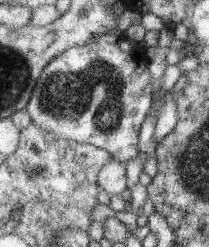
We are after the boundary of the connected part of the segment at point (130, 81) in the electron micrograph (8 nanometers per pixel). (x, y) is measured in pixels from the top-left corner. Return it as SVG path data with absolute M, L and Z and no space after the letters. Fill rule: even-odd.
M112 31L108 35L94 37L94 41L90 41L88 45L68 49L46 66L26 110L33 122L42 129L56 133L58 137L68 141L105 149L116 161L126 165L130 159L138 157L140 131L152 109L156 93L148 61L145 45L132 42L123 31Z

